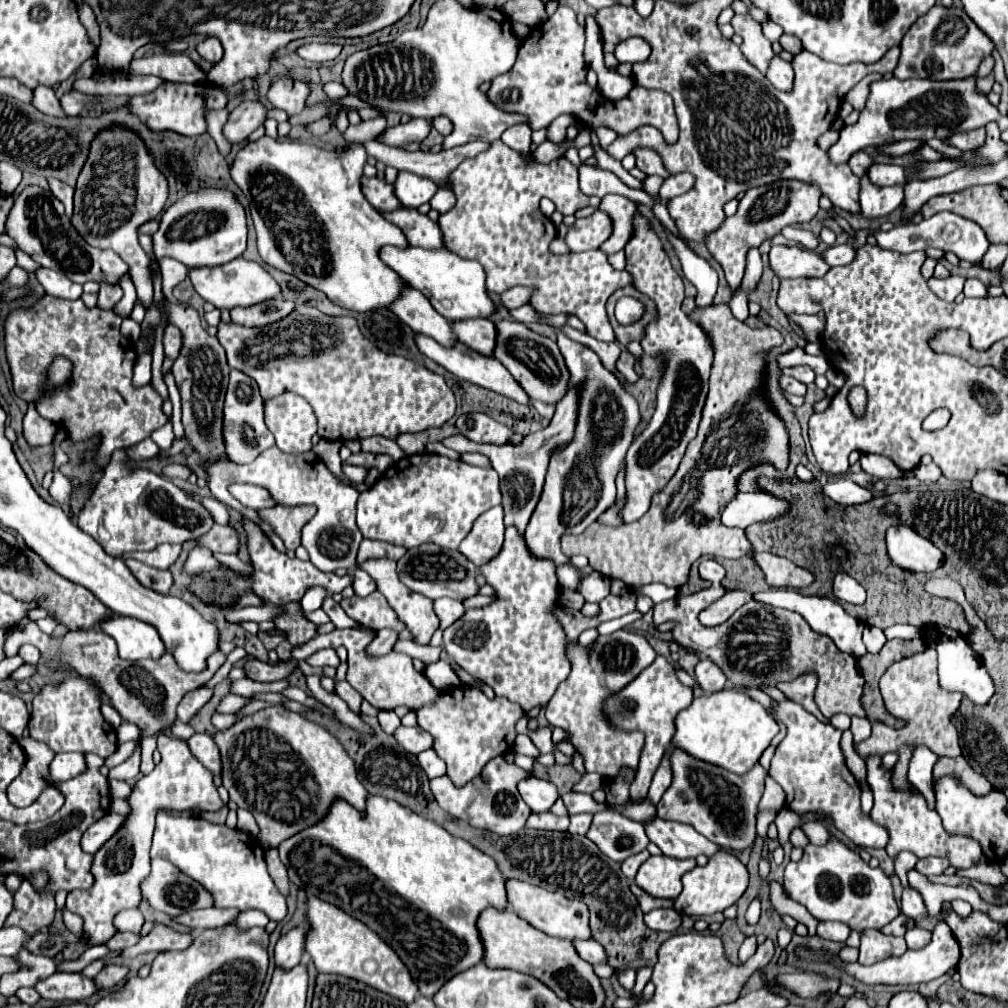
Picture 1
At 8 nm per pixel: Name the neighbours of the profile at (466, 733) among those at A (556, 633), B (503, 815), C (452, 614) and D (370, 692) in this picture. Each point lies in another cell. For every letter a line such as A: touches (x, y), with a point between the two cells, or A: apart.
A: touches (512, 702)
B: touches (474, 777)
C: apart
D: touches (429, 703)

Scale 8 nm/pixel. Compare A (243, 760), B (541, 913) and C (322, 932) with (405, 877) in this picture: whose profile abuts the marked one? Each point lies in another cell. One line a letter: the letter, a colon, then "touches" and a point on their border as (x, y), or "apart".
A: touches (327, 814)
B: touches (506, 893)
C: touches (374, 932)

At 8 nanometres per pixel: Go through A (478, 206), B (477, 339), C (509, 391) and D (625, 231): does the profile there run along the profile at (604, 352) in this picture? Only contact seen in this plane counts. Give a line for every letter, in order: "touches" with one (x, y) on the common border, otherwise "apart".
A: touches (598, 339)
B: apart
C: apart
D: apart

